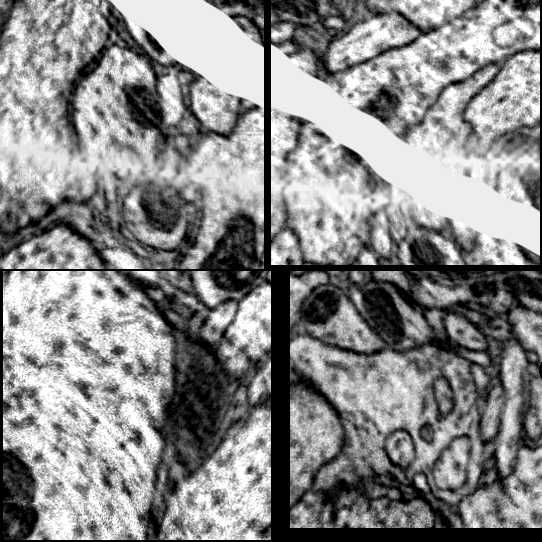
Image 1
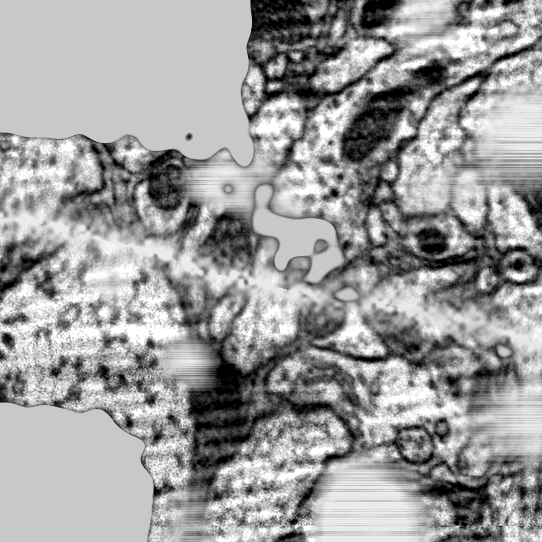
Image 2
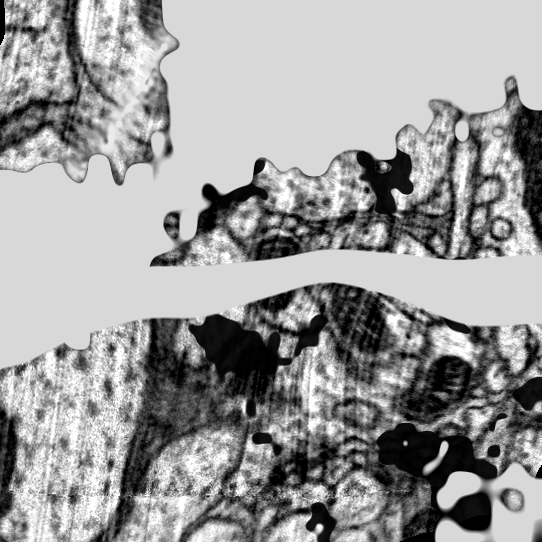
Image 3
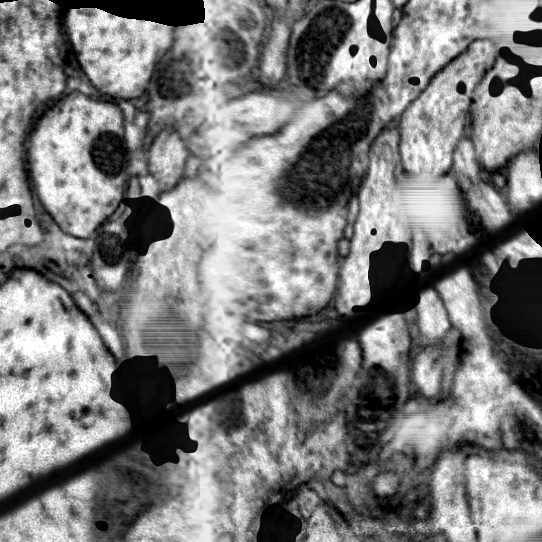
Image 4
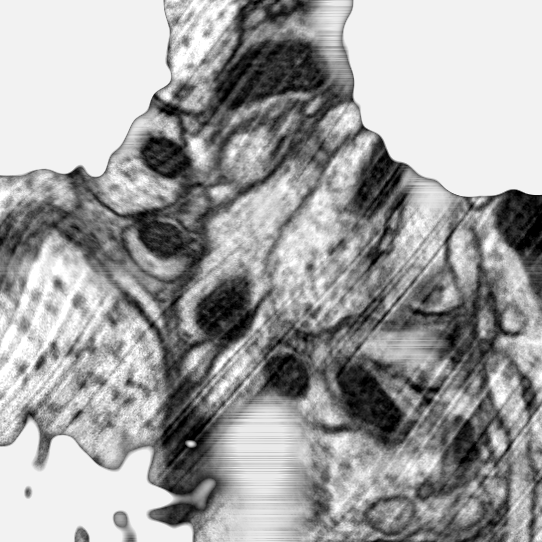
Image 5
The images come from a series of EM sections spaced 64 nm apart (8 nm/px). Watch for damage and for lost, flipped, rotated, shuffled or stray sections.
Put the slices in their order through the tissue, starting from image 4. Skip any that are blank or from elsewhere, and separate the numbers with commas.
4, 3, 5, 2, 1

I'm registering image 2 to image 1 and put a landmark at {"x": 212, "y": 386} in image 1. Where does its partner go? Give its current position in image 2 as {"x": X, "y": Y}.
{"x": 231, "y": 370}

